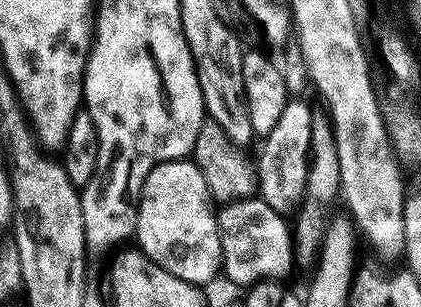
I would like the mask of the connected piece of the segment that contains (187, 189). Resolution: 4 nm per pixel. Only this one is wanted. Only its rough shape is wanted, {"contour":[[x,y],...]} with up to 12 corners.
{"contour":[[159,162],[138,202],[137,249],[185,282],[222,270],[200,168]]}

